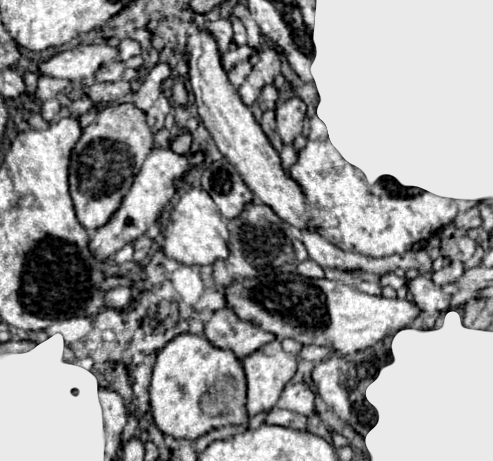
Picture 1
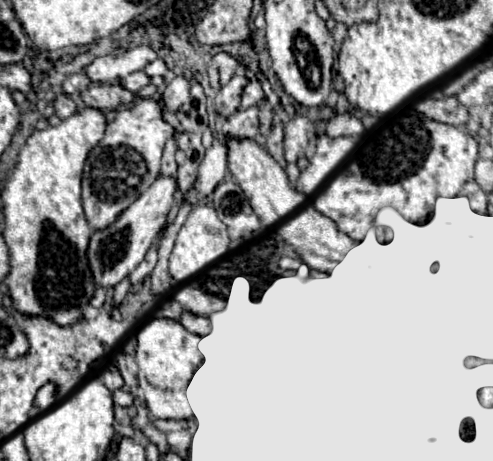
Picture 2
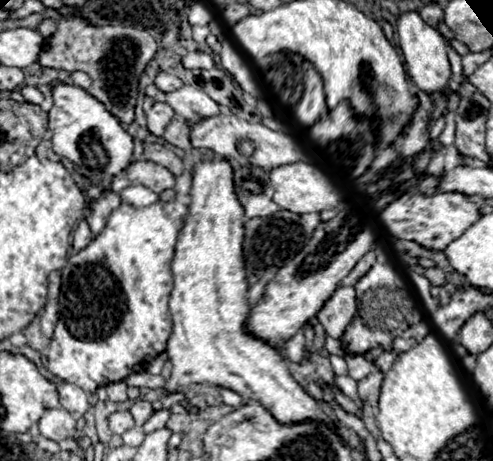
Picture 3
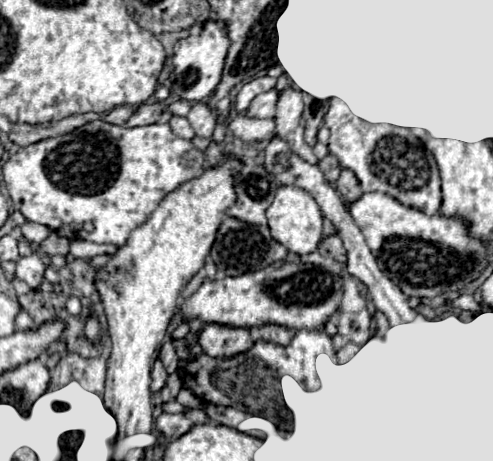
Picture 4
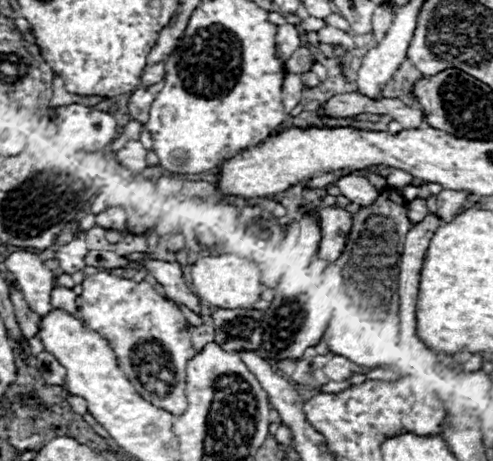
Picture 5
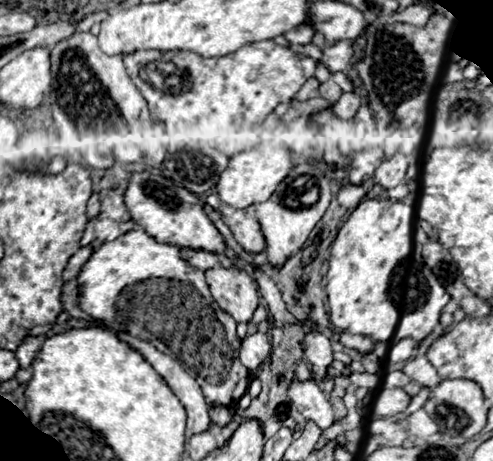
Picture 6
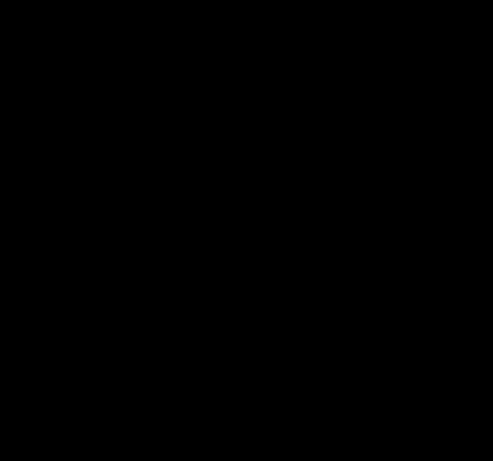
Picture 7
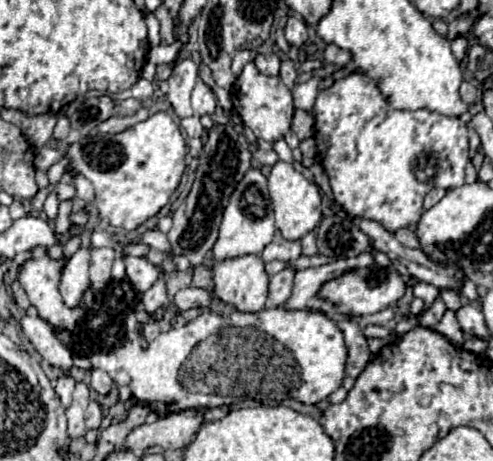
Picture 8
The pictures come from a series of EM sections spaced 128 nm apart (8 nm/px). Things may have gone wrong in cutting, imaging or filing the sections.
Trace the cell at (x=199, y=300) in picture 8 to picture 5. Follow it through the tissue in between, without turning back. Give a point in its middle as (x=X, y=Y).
(x=379, y=67)

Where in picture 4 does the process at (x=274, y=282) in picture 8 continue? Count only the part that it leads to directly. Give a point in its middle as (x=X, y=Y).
(x=275, y=335)

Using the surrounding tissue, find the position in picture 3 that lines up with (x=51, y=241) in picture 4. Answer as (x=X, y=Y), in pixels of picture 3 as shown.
(x=135, y=380)

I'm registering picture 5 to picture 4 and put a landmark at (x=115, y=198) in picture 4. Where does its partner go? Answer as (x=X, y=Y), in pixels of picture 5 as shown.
(x=238, y=100)

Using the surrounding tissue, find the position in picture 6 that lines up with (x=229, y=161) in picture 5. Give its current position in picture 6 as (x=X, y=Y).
(x=328, y=262)

